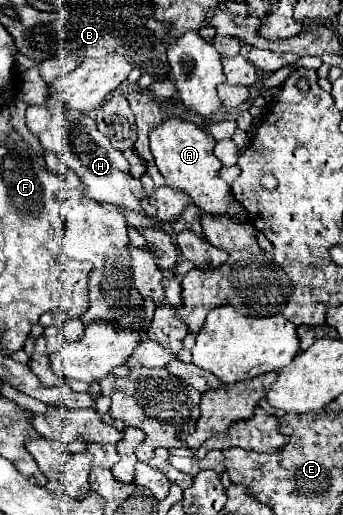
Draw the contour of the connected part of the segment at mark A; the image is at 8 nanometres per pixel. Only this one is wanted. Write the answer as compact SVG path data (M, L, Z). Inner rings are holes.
M171 116L151 130L149 140L153 160L171 188L187 192L203 212L227 214L227 206L231 204L231 190L219 176L221 162L213 156L215 140L203 126L183 120L179 116Z

